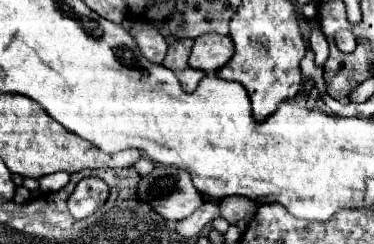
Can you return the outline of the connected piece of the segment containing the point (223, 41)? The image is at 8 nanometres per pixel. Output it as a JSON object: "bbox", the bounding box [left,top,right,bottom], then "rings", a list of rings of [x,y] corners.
{"bbox":[188,34,232,72],"rings":[[[204,34],[194,40],[194,48],[190,54],[188,64],[196,70],[216,72],[224,62],[232,58],[232,40],[228,36],[218,34]]]}

